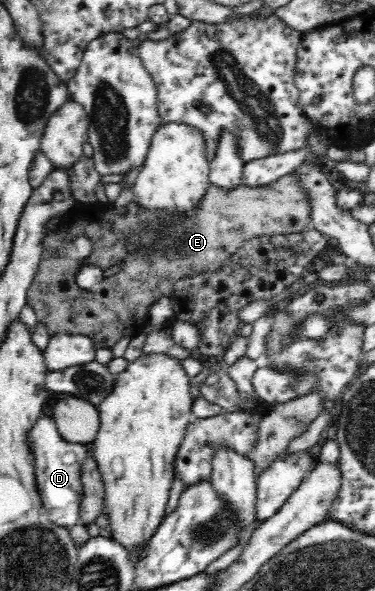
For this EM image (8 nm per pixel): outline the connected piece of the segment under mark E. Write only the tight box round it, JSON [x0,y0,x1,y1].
[26,175,311,348]

